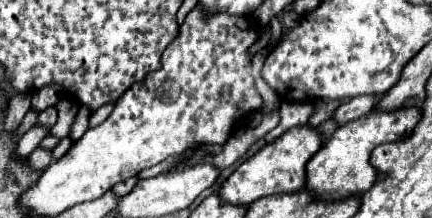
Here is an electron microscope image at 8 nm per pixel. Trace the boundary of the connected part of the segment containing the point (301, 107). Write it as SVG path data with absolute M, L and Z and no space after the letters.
M281 102L281 108L279 108L281 120L271 132L265 134L265 142L273 142L279 136L283 136L287 130L307 124L313 112L315 112L315 106L311 102Z

